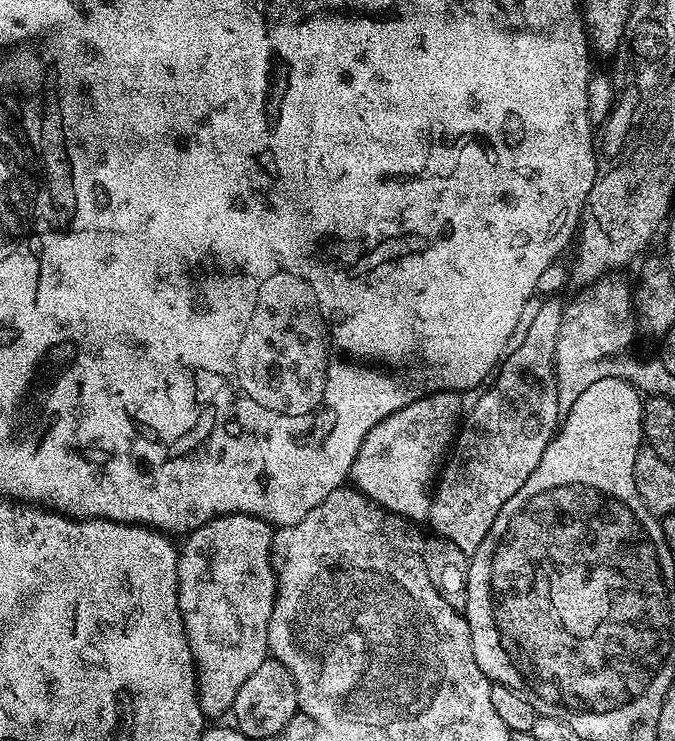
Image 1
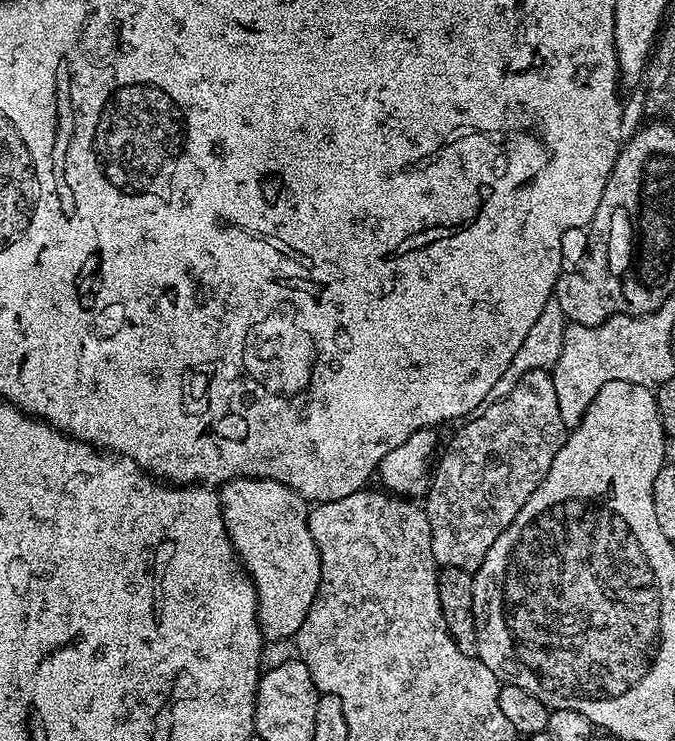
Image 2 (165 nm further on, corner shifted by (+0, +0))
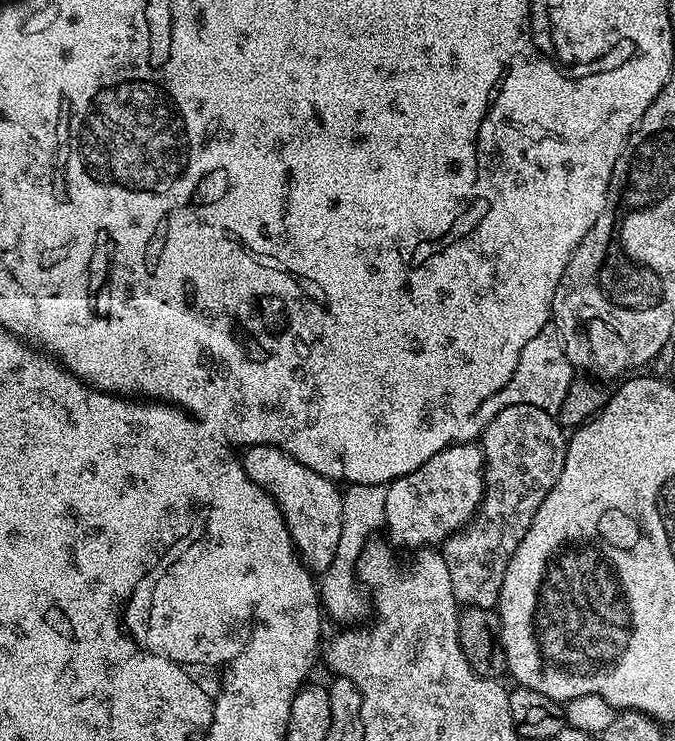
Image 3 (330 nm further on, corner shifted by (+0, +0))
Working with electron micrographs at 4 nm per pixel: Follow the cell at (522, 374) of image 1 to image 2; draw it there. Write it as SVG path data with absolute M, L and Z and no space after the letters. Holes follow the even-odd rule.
M548 370L523 373L501 401L477 411L471 419L461 423L448 449L439 453L422 507L428 515L430 546L440 568L457 568L475 574L486 554L490 554L490 546L498 542L498 534L518 518L518 510L526 506L526 498L530 498L546 478L554 454L558 454L566 439L566 427L552 377L553 373Z

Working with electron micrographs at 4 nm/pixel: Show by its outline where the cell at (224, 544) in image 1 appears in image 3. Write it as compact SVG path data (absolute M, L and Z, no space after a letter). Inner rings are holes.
M255 444L253 448L244 448L242 463L248 477L271 494L282 510L290 538L302 563L313 573L325 573L330 562L334 561L342 535L343 498L337 481L310 470L310 466L302 466L302 462L290 458L290 454L274 446Z

